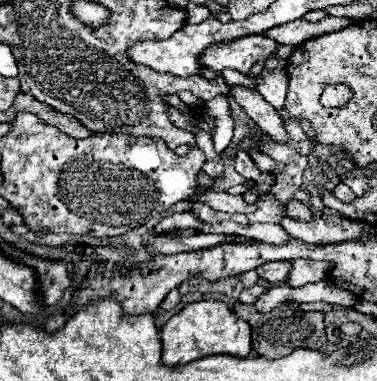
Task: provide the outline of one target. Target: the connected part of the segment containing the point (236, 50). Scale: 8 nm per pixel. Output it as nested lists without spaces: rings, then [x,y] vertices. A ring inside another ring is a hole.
[[[246,36],[236,38],[228,44],[210,44],[200,54],[200,64],[214,72],[222,72],[224,68],[234,68],[242,74],[248,74],[256,60],[266,60],[278,48],[278,42],[268,40],[266,36]]]

